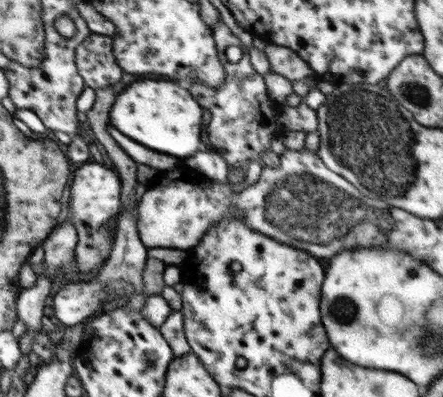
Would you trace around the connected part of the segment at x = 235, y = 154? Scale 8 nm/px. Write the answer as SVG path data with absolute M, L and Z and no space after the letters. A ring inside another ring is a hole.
M221 18L218 25L213 28L213 36L226 72L226 80L220 84L219 88L209 88L200 82L195 83L197 86L195 88L191 86L189 92L203 108L211 112L211 120L207 124L207 136L209 136L209 142L213 144L212 151L227 163L228 168L234 168L234 166L261 158L265 150L271 149L272 139L275 136L284 138L286 132L278 121L280 105L269 97L264 77L253 68L247 47L231 33L231 29L223 23ZM228 46L239 46L242 49L243 58L235 63L227 61L225 50Z

